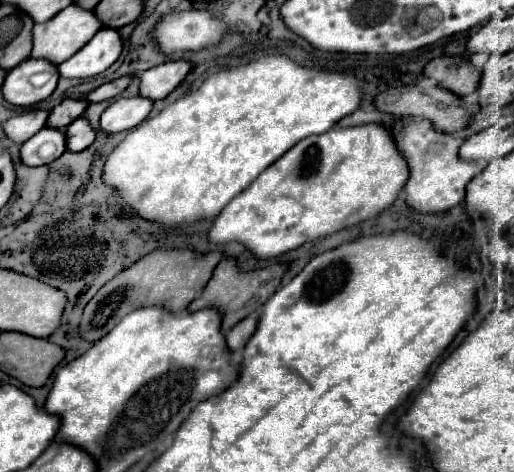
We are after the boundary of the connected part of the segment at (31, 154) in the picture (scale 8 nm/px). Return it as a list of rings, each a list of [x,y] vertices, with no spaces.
[[[40,129],[20,147],[20,161],[28,167],[48,165],[66,151],[64,133],[60,129]]]

